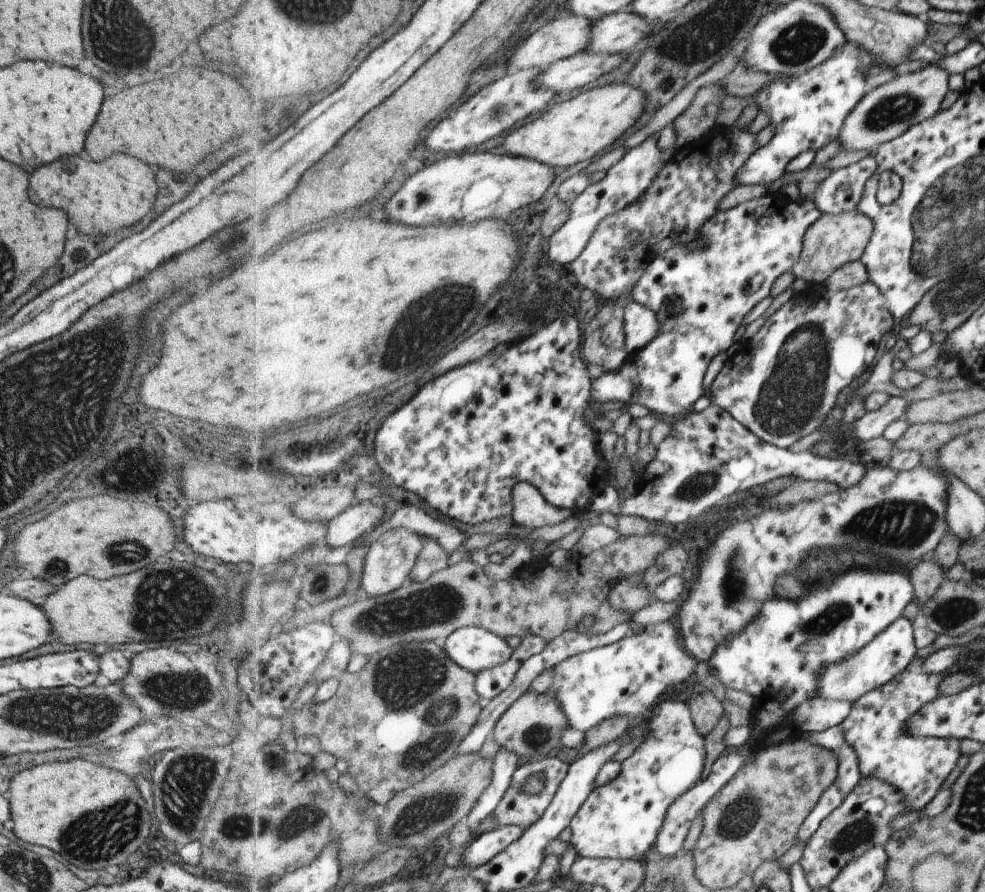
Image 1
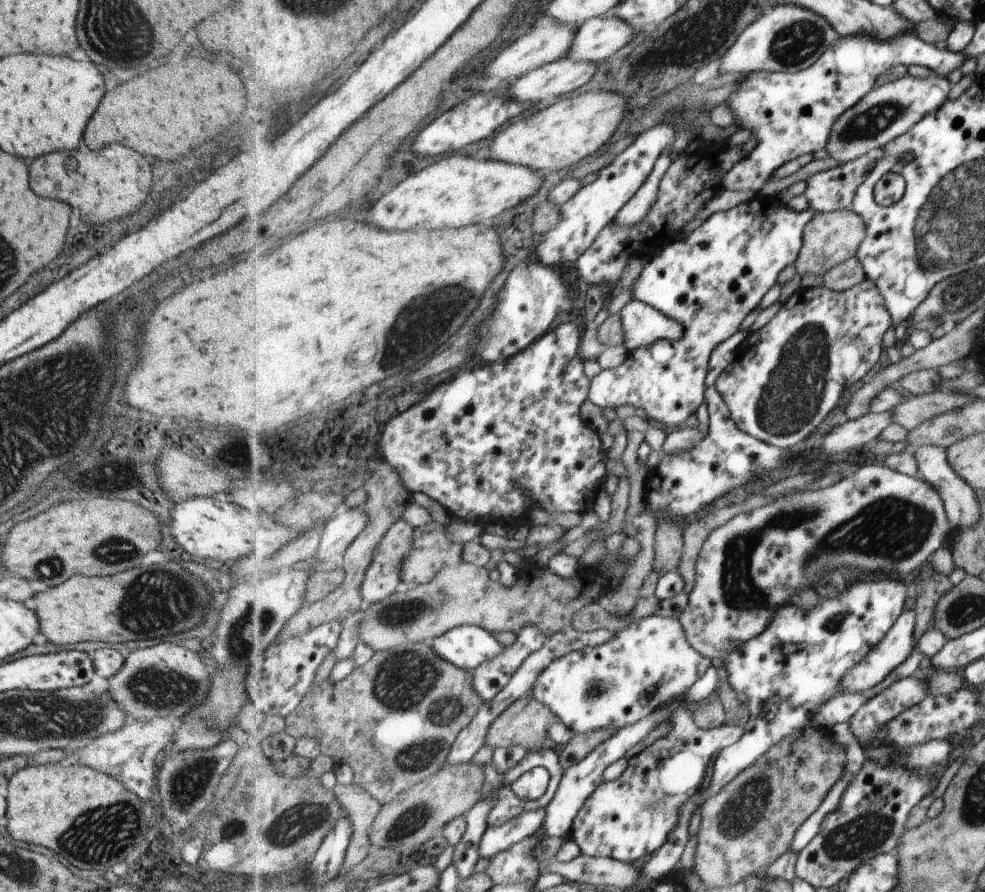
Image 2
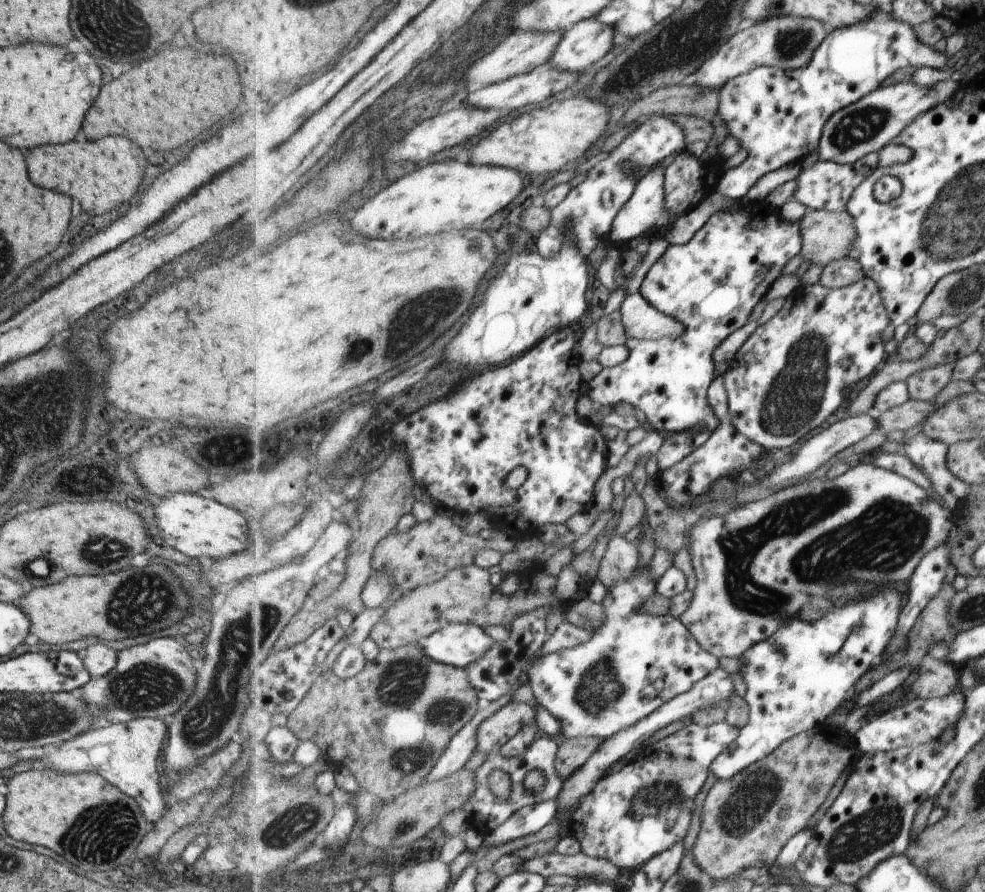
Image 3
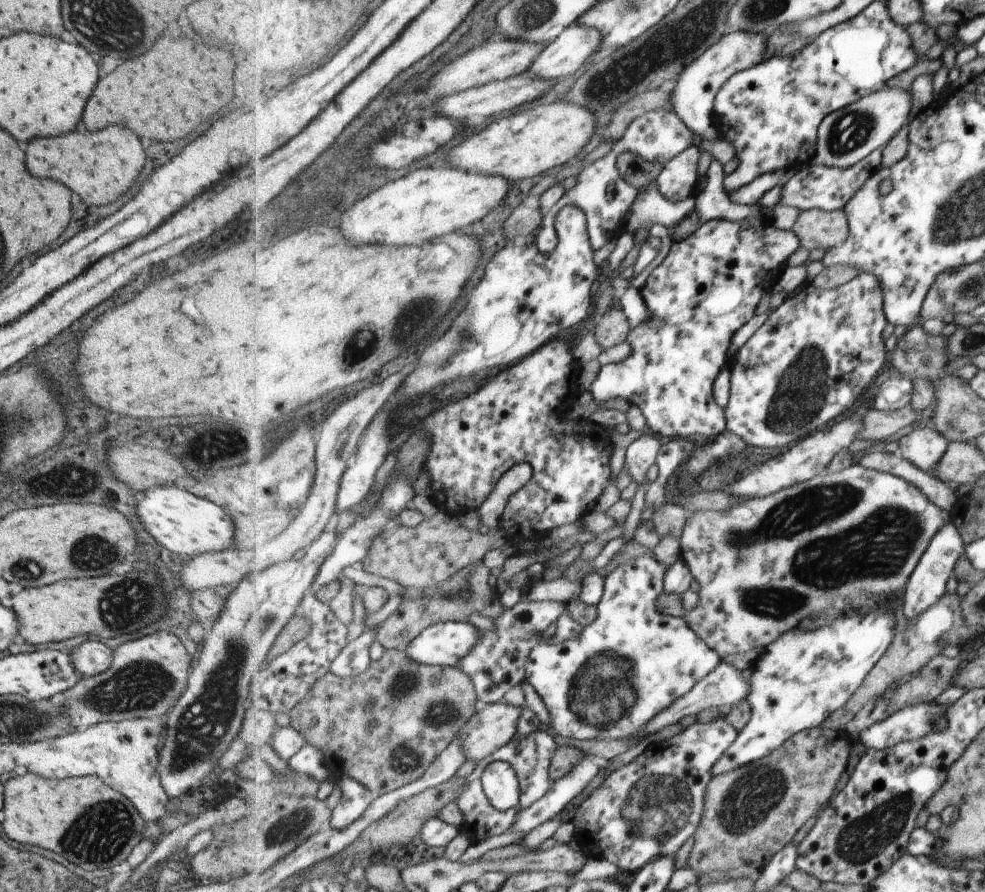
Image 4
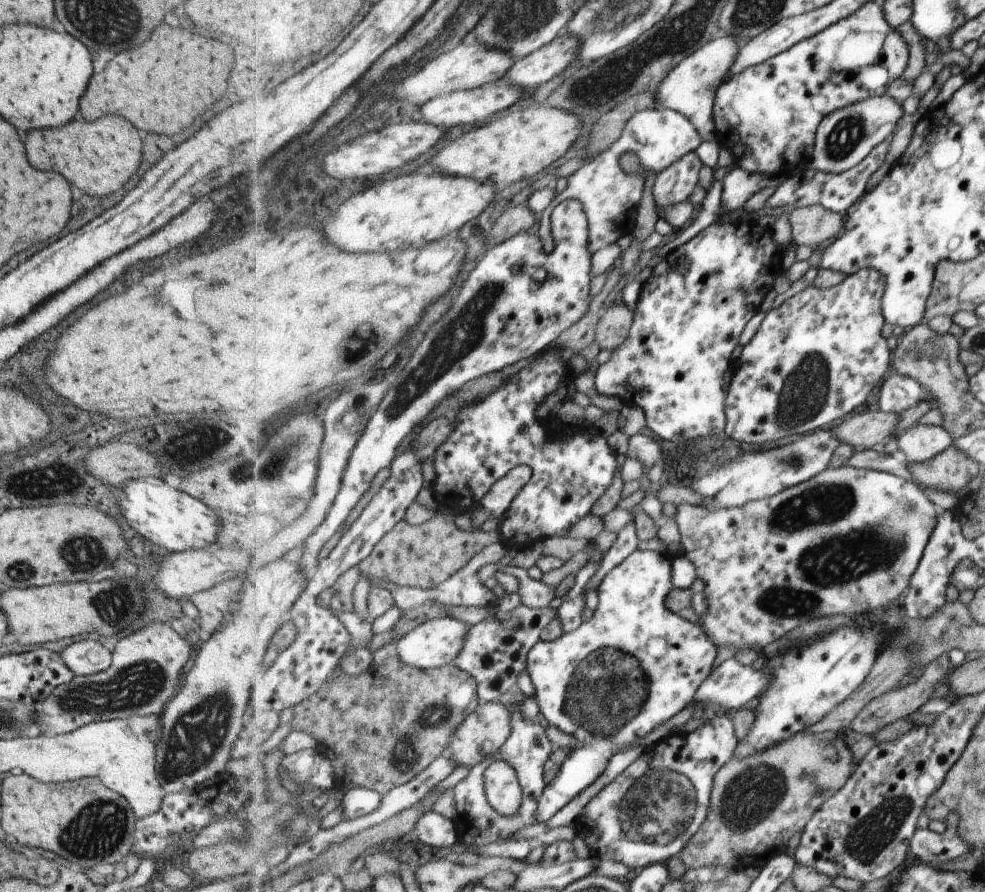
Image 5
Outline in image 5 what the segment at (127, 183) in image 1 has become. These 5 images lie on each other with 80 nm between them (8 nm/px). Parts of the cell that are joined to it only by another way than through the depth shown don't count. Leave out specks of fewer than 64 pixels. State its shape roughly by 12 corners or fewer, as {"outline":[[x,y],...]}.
{"outline":[[103,116],[23,144],[31,168],[117,192],[141,162],[137,130]]}

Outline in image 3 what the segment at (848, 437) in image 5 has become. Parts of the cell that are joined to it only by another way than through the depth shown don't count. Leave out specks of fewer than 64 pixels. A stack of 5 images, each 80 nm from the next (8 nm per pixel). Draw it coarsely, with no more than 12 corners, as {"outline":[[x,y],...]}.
{"outline":[[909,400],[875,413],[877,432],[906,431],[936,407]]}

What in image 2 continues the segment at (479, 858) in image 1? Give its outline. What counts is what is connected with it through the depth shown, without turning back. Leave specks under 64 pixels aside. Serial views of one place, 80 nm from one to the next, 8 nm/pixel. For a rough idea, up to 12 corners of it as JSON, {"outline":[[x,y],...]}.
{"outline":[[545,808],[489,827],[479,844],[492,860],[546,825]]}

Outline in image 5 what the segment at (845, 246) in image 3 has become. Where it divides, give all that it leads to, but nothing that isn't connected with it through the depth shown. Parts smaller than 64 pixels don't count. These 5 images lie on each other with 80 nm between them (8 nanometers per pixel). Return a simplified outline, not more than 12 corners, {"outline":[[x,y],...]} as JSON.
{"outline":[[819,204],[790,210],[797,246],[846,232],[843,215]]}

